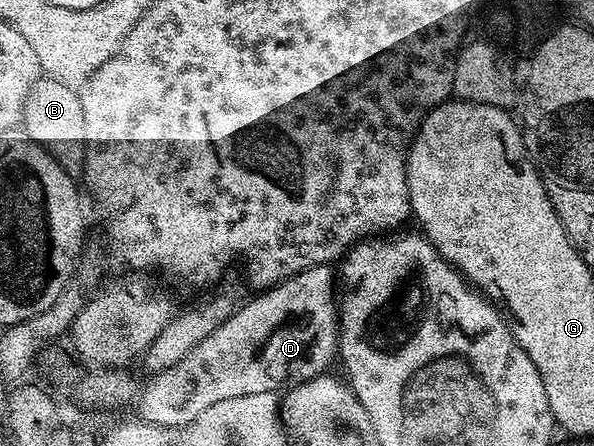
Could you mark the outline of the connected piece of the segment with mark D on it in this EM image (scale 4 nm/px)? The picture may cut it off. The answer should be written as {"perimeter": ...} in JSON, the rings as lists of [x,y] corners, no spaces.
{"perimeter":[[[322,264],[321,266],[313,266],[309,270],[301,270],[297,275],[291,276],[287,280],[282,280],[273,288],[260,291],[255,294],[248,304],[243,304],[234,309],[231,317],[225,322],[221,322],[221,326],[217,326],[217,330],[213,330],[213,334],[209,334],[209,338],[201,338],[201,342],[197,342],[197,346],[193,346],[193,350],[189,350],[189,354],[185,354],[185,358],[181,358],[181,362],[177,362],[177,366],[169,366],[169,370],[161,370],[160,372],[148,375],[144,384],[137,384],[133,388],[133,394],[129,400],[131,408],[136,412],[134,414],[140,421],[145,423],[156,423],[159,426],[182,426],[187,422],[193,422],[193,418],[197,418],[197,414],[209,410],[209,406],[213,406],[213,402],[225,402],[225,398],[241,398],[245,394],[265,394],[266,392],[278,393],[280,390],[286,390],[296,384],[303,384],[307,380],[311,380],[315,376],[324,375],[328,371],[327,368],[331,363],[336,363],[337,353],[339,350],[339,317],[337,315],[337,276],[333,273],[332,265]]]}

